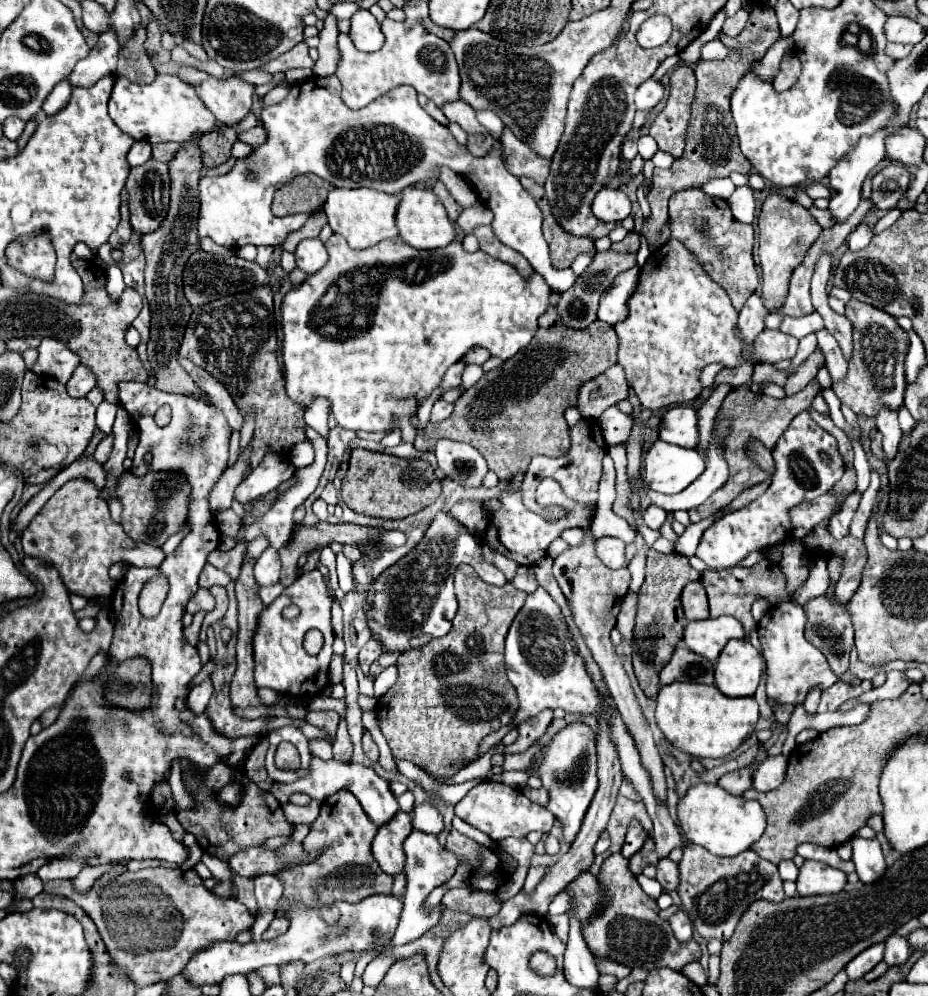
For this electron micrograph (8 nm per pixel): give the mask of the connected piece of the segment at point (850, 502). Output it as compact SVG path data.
M852 492L852 495L846 499L842 511L836 513L830 519L830 533L832 533L832 537L842 539L842 537L846 537L850 533L850 523L852 523L852 517L854 517L856 509L858 509L860 497L862 497L862 493Z

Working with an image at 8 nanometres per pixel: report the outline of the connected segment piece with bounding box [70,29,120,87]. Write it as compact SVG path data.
M108 29L98 35L98 43L94 49L90 49L86 59L80 59L70 73L72 87L76 85L94 85L104 75L114 75L116 61L118 61L120 43L114 33L114 29Z

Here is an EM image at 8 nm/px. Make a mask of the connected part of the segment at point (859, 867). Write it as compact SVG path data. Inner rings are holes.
M854 839L852 841L852 863L862 883L872 883L880 873L884 873L886 863L878 839Z

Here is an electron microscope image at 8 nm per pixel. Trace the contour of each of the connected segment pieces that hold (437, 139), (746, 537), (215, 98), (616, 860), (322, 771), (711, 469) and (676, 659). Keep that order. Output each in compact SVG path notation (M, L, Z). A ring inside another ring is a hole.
M312 77L294 85L282 103L264 107L260 117L262 125L268 129L268 141L264 145L256 147L248 159L236 161L228 175L200 179L198 237L210 237L214 243L230 247L244 247L248 243L272 247L282 245L288 233L298 231L310 217L276 217L270 209L276 189L290 183L296 175L314 173L322 179L330 179L336 187L358 185L394 195L418 181L436 179L436 169L446 165L458 175L468 177L474 183L480 201L494 211L494 235L506 247L522 253L552 289L570 289L576 275L571 268L558 270L552 267L548 243L542 235L542 211L538 203L502 163L498 143L498 135L504 127L502 119L490 110L477 111L476 114L478 121L492 131L496 139L494 149L486 157L474 157L458 145L448 127L440 127L418 105L416 91L408 85L388 91L360 111L352 111L340 99L336 77Z
M808 411L800 413L788 425L772 455L774 455L776 471L768 491L760 495L756 501L752 501L748 507L728 513L716 525L704 531L700 545L696 549L696 557L700 557L710 569L720 571L720 569L736 567L748 553L764 551L768 547L784 543L792 531L788 511L800 505L802 501L810 501L828 493L846 469L838 453L838 441L828 431L818 427ZM820 453L826 453L832 463L822 463Z
M176 63L156 65L156 73L178 75L184 77L184 81L196 85L208 109L212 109L212 113L224 127L236 127L250 113L254 87L240 81L238 77L228 75L228 79L220 81L204 71L198 71L194 67L178 67Z
M620 853L610 855L600 871L598 877L600 885L604 887L604 893L610 897L606 903L606 909L602 915L594 917L584 927L584 937L588 941L588 947L602 957L610 957L618 963L624 963L628 967L642 967L642 969L654 969L654 967L670 967L676 971L682 971L684 965L700 959L700 943L694 939L680 943L670 923L658 917L658 903L656 899L648 897L642 887L636 881L636 875L628 869L628 859Z
M312 755L308 773L306 773L304 777L296 779L296 781L292 781L292 783L274 783L272 789L270 789L270 793L272 793L280 803L286 803L288 797L290 797L292 793L296 793L296 791L308 793L310 797L322 801L324 797L330 797L330 795L334 795L334 793L340 791L340 789L350 791L350 793L360 801L360 805L364 807L366 815L368 815L374 823L378 823L378 825L384 825L384 821L392 819L392 815L396 815L396 811L398 811L398 803L396 803L396 797L394 797L392 791L390 791L390 783L388 783L384 777L380 777L372 767L364 767L364 765L360 765L360 763L346 763L346 767L340 767L340 761L322 761L322 759L318 759L316 755Z
M730 419L724 421L714 421L712 427L712 437L706 447L706 473L702 473L688 489L676 495L660 495L656 493L652 503L666 509L666 511L690 511L698 507L702 501L706 501L714 491L724 487L728 481L728 461L724 457L726 449L726 437L732 431Z
M680 645L672 655L672 661L662 669L660 683L670 685L674 681L692 681L692 683L714 683L714 663L692 653L686 645Z

